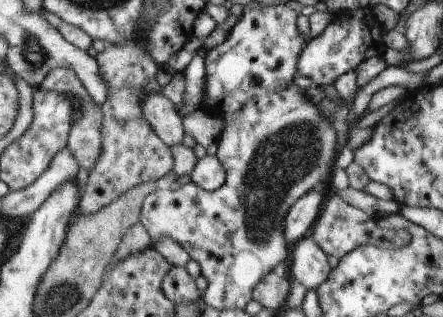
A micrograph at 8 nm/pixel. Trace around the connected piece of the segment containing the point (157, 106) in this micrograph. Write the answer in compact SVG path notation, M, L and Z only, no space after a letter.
M160 92L150 94L149 98L145 99L143 111L154 131L168 145L176 145L182 141L185 125L175 103L170 101L170 98Z

